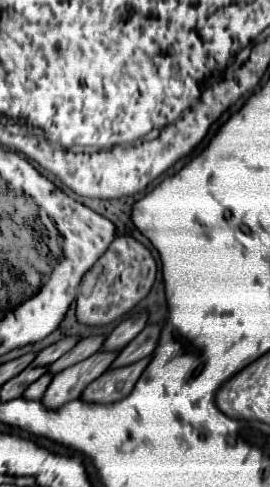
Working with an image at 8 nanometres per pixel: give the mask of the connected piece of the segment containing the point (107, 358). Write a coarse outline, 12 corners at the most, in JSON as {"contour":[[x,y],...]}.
{"contour":[[96,352],[56,374],[42,396],[48,410],[78,400],[118,352]]}

